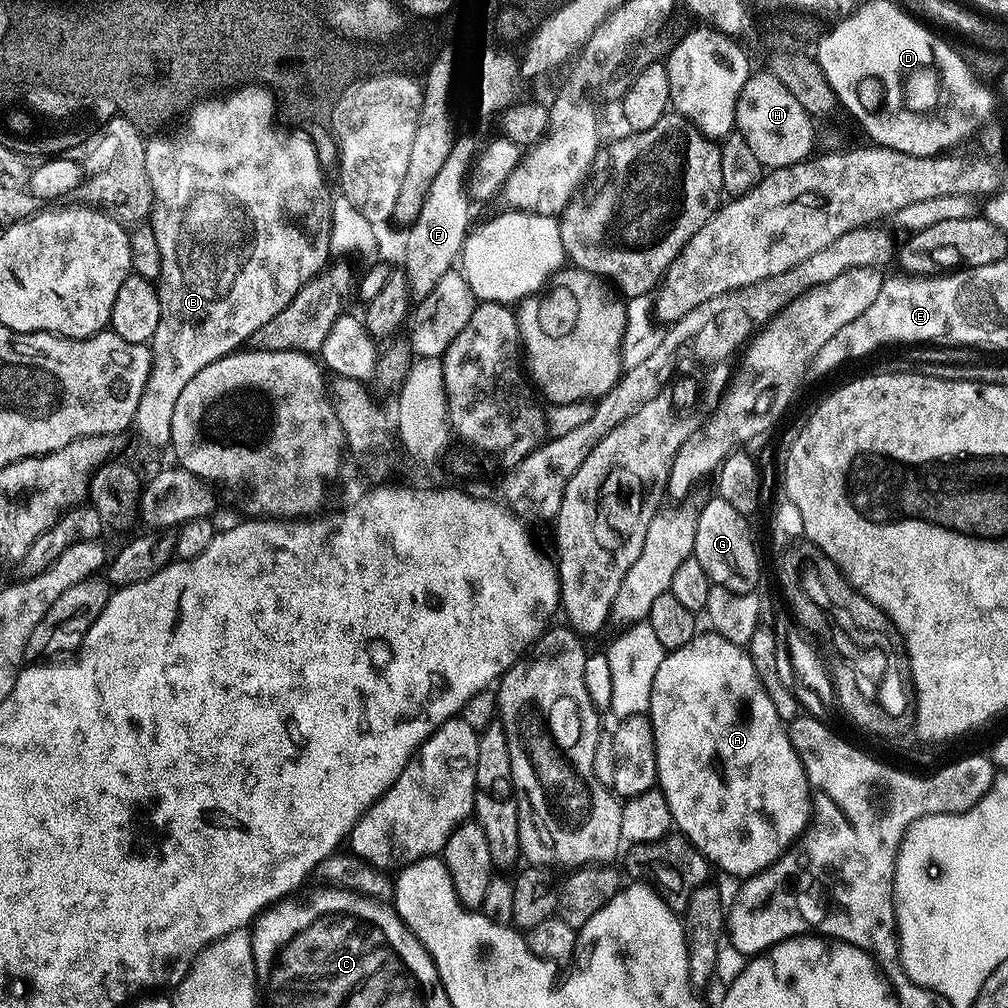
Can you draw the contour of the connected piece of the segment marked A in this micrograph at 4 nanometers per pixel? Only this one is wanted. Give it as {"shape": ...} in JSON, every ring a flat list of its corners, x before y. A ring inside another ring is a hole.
{"shape":[[705,630,690,638,686,646,678,646,678,650,668,652,654,676,653,694,647,715,654,730,658,787,670,806,675,831,685,836,708,859,709,865,716,867,717,864,728,876,740,876,739,878,757,876,759,872,771,867,804,835,812,814,812,794,808,790,806,770,790,742,785,720,778,714,778,710,774,710,774,702,770,702,770,694,766,694,766,686,762,686,762,678,758,678,758,670,754,670,754,662,741,645,726,642,726,638,722,638,717,632]]}

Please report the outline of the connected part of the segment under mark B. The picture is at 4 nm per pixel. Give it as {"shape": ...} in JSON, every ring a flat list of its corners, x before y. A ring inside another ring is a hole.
{"shape":[[240,86,237,92,229,94,225,100,205,99,197,103,187,113,188,121,184,124,181,132,173,136,160,136,157,140,149,139,144,145,146,150,146,172,150,178,152,187,152,215,150,226,154,230,154,238,158,238,158,252,162,254,162,270,158,284,160,294,160,321,158,330,153,334,150,347,154,357,152,362,152,376,148,379,148,385,140,396,140,406,136,411,134,421,135,431,140,431,141,436,148,444,160,448,172,443,172,423,178,398,190,380,200,370,206,370,214,362,218,362,223,356,237,351,241,346,247,345,252,339,254,330,266,326,274,314,278,314,306,286,314,277,323,272,329,263,328,256,331,248,331,212,333,197,328,196,330,184,324,179,324,174,319,168,318,156,309,138,303,134,297,134,287,127,275,124,278,120,276,99,268,88,264,86]]}

